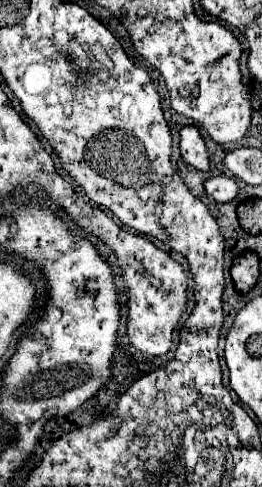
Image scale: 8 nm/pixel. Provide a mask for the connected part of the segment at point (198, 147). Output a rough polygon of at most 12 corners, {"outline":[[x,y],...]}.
{"outline":[[197,126],[181,130],[181,156],[197,170],[209,170],[209,154]]}

